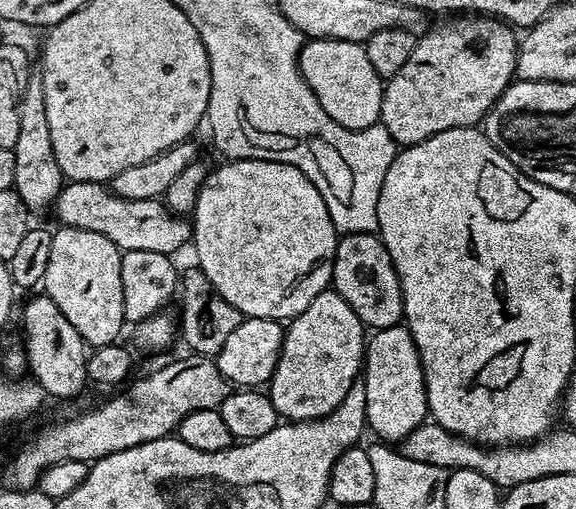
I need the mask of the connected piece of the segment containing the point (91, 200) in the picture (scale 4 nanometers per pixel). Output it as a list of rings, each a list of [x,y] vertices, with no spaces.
[[[74,180],[62,187],[57,196],[55,213],[61,219],[60,223],[66,228],[91,230],[95,234],[103,234],[103,238],[111,241],[122,252],[131,250],[155,250],[164,256],[177,254],[181,247],[188,245],[191,240],[191,224],[184,215],[170,212],[161,200],[124,200],[115,194],[112,187],[91,180]]]

